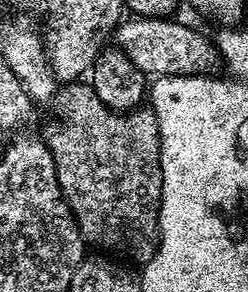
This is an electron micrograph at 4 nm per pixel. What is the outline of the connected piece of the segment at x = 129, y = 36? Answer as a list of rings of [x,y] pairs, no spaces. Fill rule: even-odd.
[[[171,18],[124,19],[113,32],[114,43],[126,53],[138,69],[149,76],[191,76],[204,75],[218,63],[218,47],[199,30]]]

